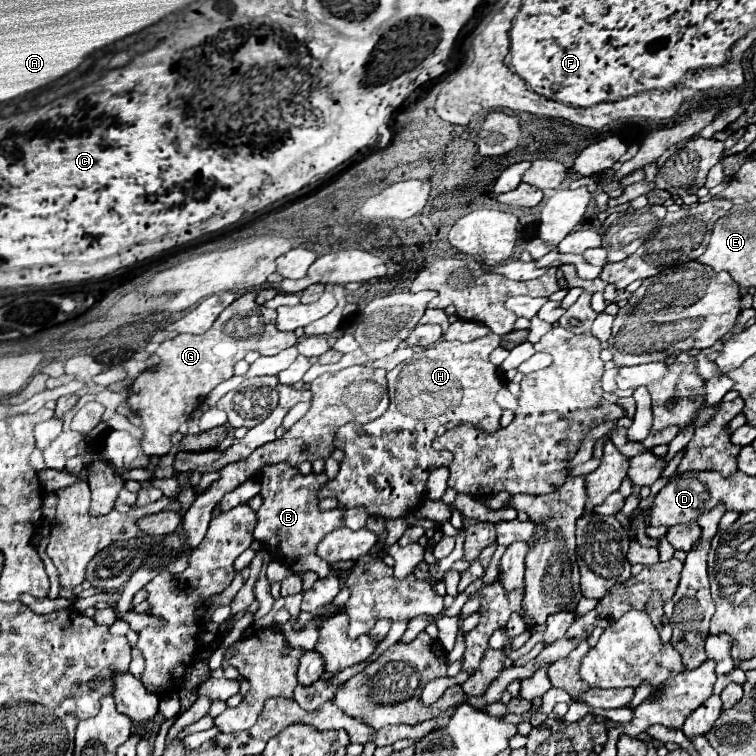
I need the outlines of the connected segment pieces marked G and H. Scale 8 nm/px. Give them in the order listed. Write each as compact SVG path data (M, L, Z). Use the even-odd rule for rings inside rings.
M246 292L244 296L236 298L212 324L212 328L200 336L194 334L178 334L172 340L164 340L156 354L160 356L160 364L154 368L144 370L134 382L132 382L132 392L128 396L128 404L134 414L142 418L142 430L144 430L144 442L142 450L148 456L164 456L172 448L170 436L180 428L182 422L190 418L190 414L206 400L206 396L224 380L234 376L234 364L242 360L250 350L260 352L262 356L274 356L298 342L294 332L280 332L276 328L276 310L270 310L266 306L256 304L256 294L258 292Z
M490 332L484 338L472 342L438 342L428 350L416 350L412 358L400 362L394 370L388 372L388 392L390 392L390 406L388 410L368 422L368 424L344 424L338 428L334 436L334 446L344 450L344 460L340 462L340 472L334 480L328 480L326 486L318 490L318 498L336 498L342 506L354 508L364 506L370 516L382 518L402 518L410 514L424 498L426 478L432 470L440 468L442 464L450 464L450 452L438 452L432 448L436 436L444 434L446 430L458 424L472 424L482 432L500 430L500 416L502 408L496 404L496 392L502 388L500 374L496 366L488 360L490 352L500 346L500 336Z

